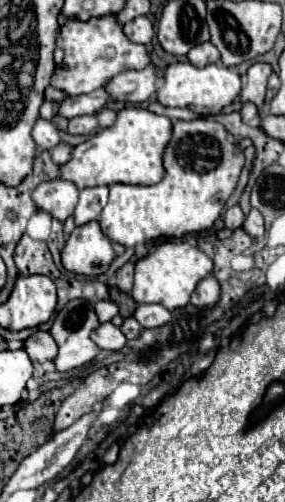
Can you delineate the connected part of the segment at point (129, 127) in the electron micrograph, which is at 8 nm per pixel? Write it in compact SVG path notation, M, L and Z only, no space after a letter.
M123 108L111 128L101 130L89 142L75 146L73 158L61 166L61 178L71 180L77 188L121 184L157 184L163 170L163 150L173 134L173 122L167 116L153 114L145 108Z

